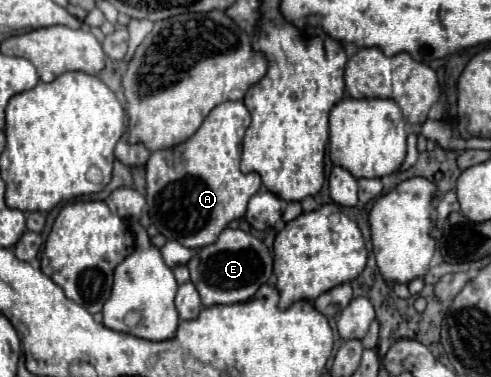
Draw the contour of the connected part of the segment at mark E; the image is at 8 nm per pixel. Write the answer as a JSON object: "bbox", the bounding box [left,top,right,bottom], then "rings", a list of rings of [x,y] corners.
{"bbox":[188,228,272,306],"rings":[[[226,228],[214,244],[200,248],[200,252],[188,262],[188,270],[192,276],[190,280],[196,284],[204,306],[236,304],[252,298],[256,290],[270,280],[272,254],[262,244],[262,240],[258,240],[250,232]]]}

